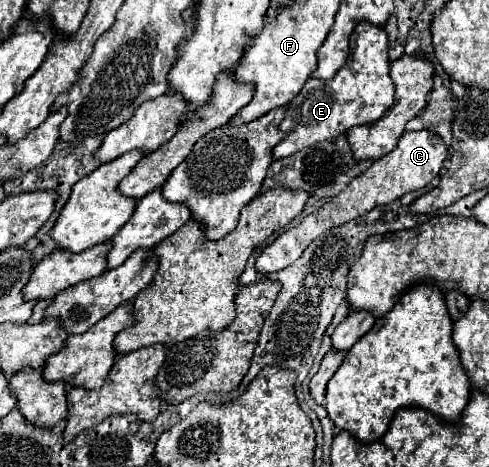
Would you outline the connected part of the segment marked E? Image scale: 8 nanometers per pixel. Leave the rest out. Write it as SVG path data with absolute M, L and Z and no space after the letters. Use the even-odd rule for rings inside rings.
M361 22L353 34L353 50L339 72L331 80L309 78L301 92L289 102L285 118L279 124L285 138L273 148L273 158L283 160L317 142L345 134L353 126L377 122L393 106L393 92L395 86L389 78L387 34L379 26Z

